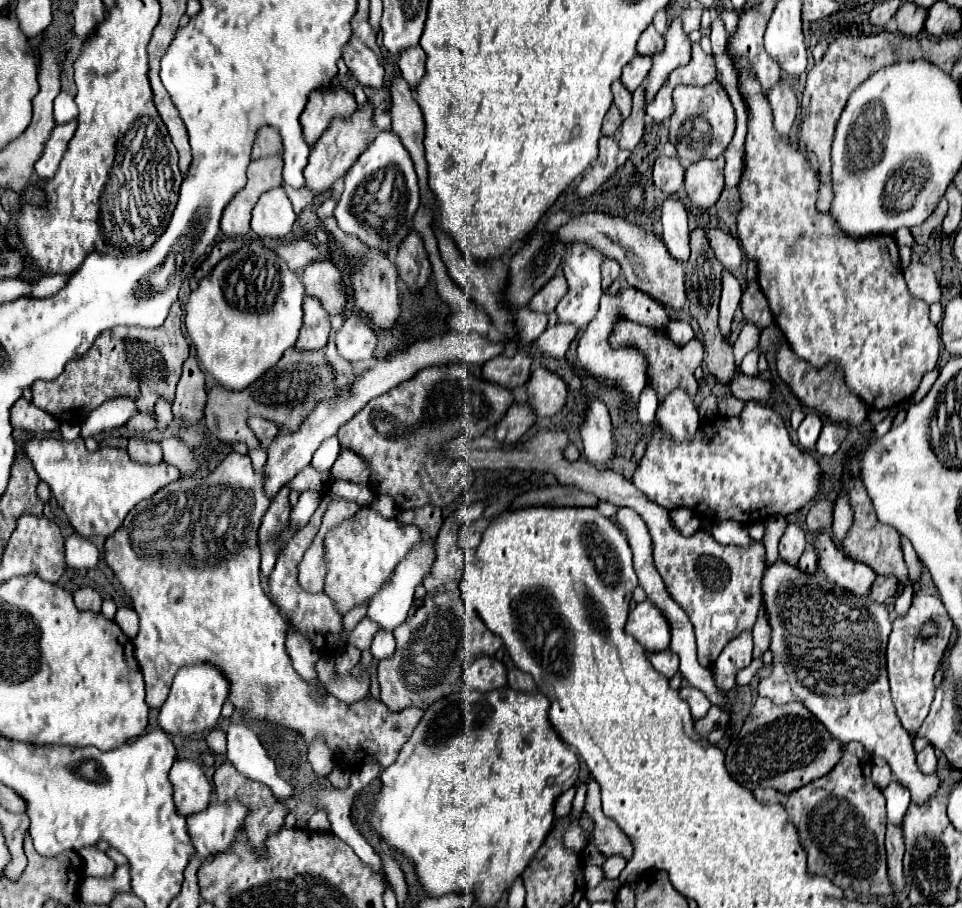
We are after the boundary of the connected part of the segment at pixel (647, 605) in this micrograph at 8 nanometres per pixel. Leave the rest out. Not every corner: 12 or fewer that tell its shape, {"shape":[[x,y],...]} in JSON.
{"shape":[[648,600],[626,622],[628,636],[646,652],[670,646],[670,626]]}

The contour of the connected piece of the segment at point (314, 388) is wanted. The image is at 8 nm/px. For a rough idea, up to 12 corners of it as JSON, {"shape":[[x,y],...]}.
{"shape":[[322,350],[284,352],[246,390],[214,386],[206,428],[260,448],[248,418],[294,432],[344,376]]}

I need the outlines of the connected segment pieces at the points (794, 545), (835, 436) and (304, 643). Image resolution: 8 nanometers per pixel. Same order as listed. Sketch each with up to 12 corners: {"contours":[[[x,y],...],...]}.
{"contours":[[[790,522],[780,538],[780,558],[790,566],[806,548],[806,534]],[[826,424],[816,442],[820,454],[832,456],[842,440],[844,430]],[[290,626],[286,650],[306,682],[318,682],[320,654]]]}

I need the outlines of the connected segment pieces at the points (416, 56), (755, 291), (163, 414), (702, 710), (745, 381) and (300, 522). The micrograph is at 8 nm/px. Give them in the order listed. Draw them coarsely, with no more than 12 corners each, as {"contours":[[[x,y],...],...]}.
{"contours":[[[420,46],[402,50],[398,68],[412,90],[424,78],[426,54]],[[748,282],[742,314],[760,328],[774,322],[758,282]],[[158,400],[154,414],[156,430],[166,430],[172,422],[170,404]],[[684,686],[678,690],[694,718],[704,718],[712,704],[704,692]],[[736,376],[732,394],[744,402],[768,402],[774,386],[770,380]],[[307,490],[290,512],[289,521],[300,529],[308,523],[320,493]]]}

